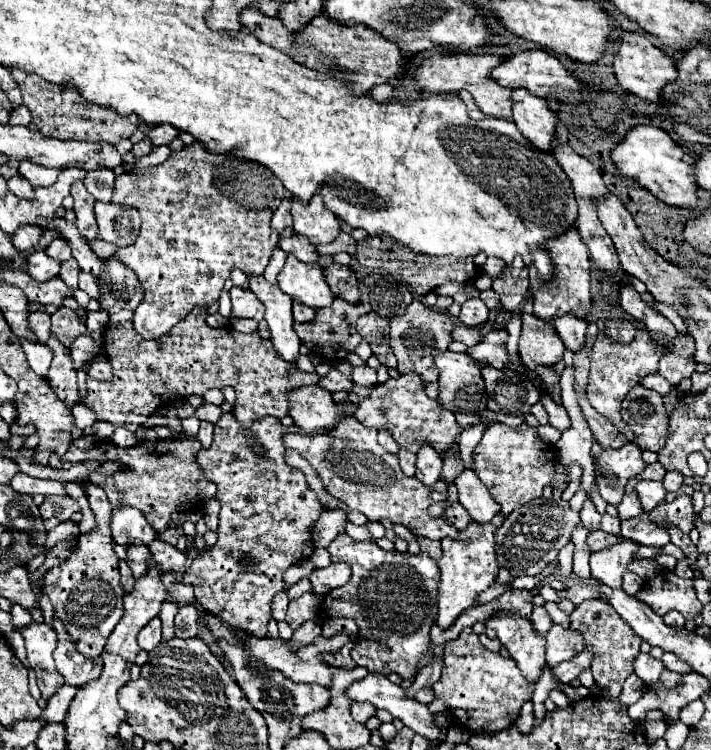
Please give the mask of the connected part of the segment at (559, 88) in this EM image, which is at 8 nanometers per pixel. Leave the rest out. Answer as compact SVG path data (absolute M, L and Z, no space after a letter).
M527 50L527 52L519 52L515 56L505 58L493 72L491 78L495 78L497 84L501 84L503 88L527 88L531 94L539 96L539 98L555 98L559 102L565 104L579 104L583 102L581 96L581 82L569 72L565 70L565 66L549 52L545 50Z

